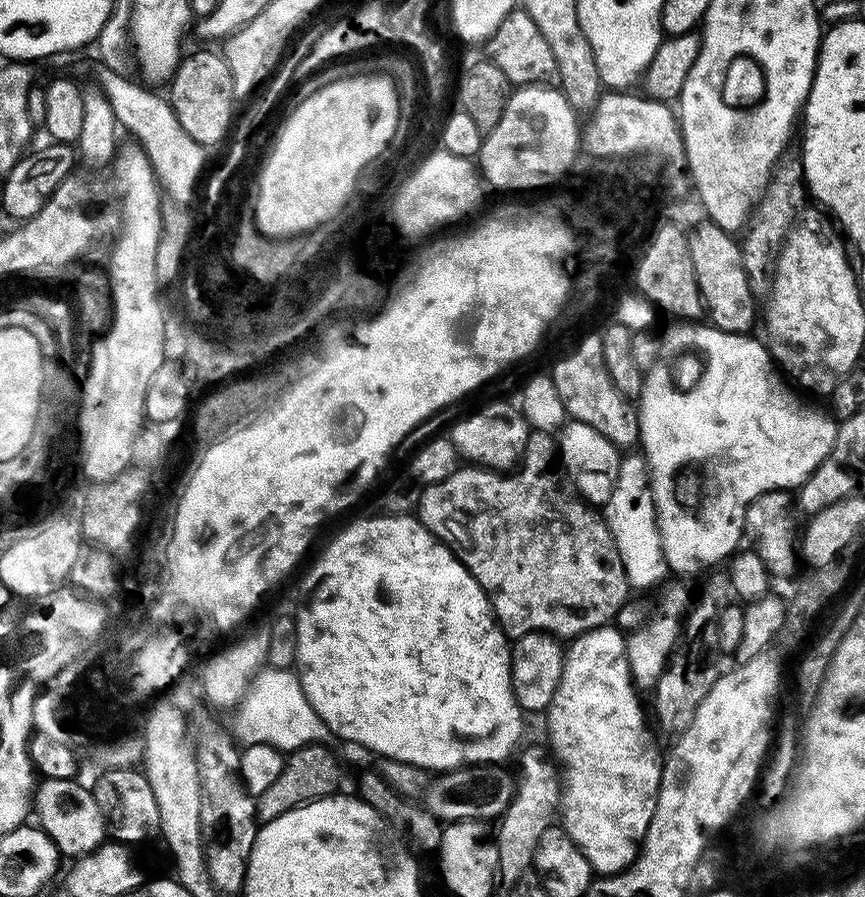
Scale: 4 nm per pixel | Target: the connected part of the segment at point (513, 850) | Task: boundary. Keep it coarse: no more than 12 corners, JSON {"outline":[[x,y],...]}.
{"outline":[[538,746],[520,756],[516,793],[494,843],[520,862],[553,827],[555,763]]}

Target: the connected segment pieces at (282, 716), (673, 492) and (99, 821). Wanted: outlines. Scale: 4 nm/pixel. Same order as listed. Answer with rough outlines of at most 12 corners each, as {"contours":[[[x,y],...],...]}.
{"contours":[[[265,667],[234,712],[235,739],[283,752],[329,743],[299,677]],[[676,322],[638,395],[669,569],[836,441],[765,345]],[[39,781],[34,816],[69,854],[105,843],[93,789]]]}

